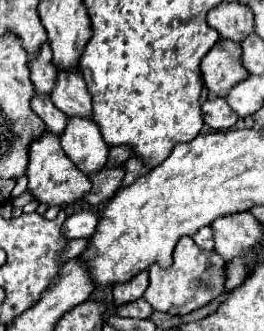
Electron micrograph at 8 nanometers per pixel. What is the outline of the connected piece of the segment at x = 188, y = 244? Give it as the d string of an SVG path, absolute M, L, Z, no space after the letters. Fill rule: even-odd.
M200 228L192 238L182 236L174 248L174 264L170 268L160 268L158 264L150 266L150 286L144 294L144 300L152 304L154 310L168 312L168 314L190 314L214 298L218 298L224 290L224 260L214 252L212 228ZM212 250L212 252L206 252Z

